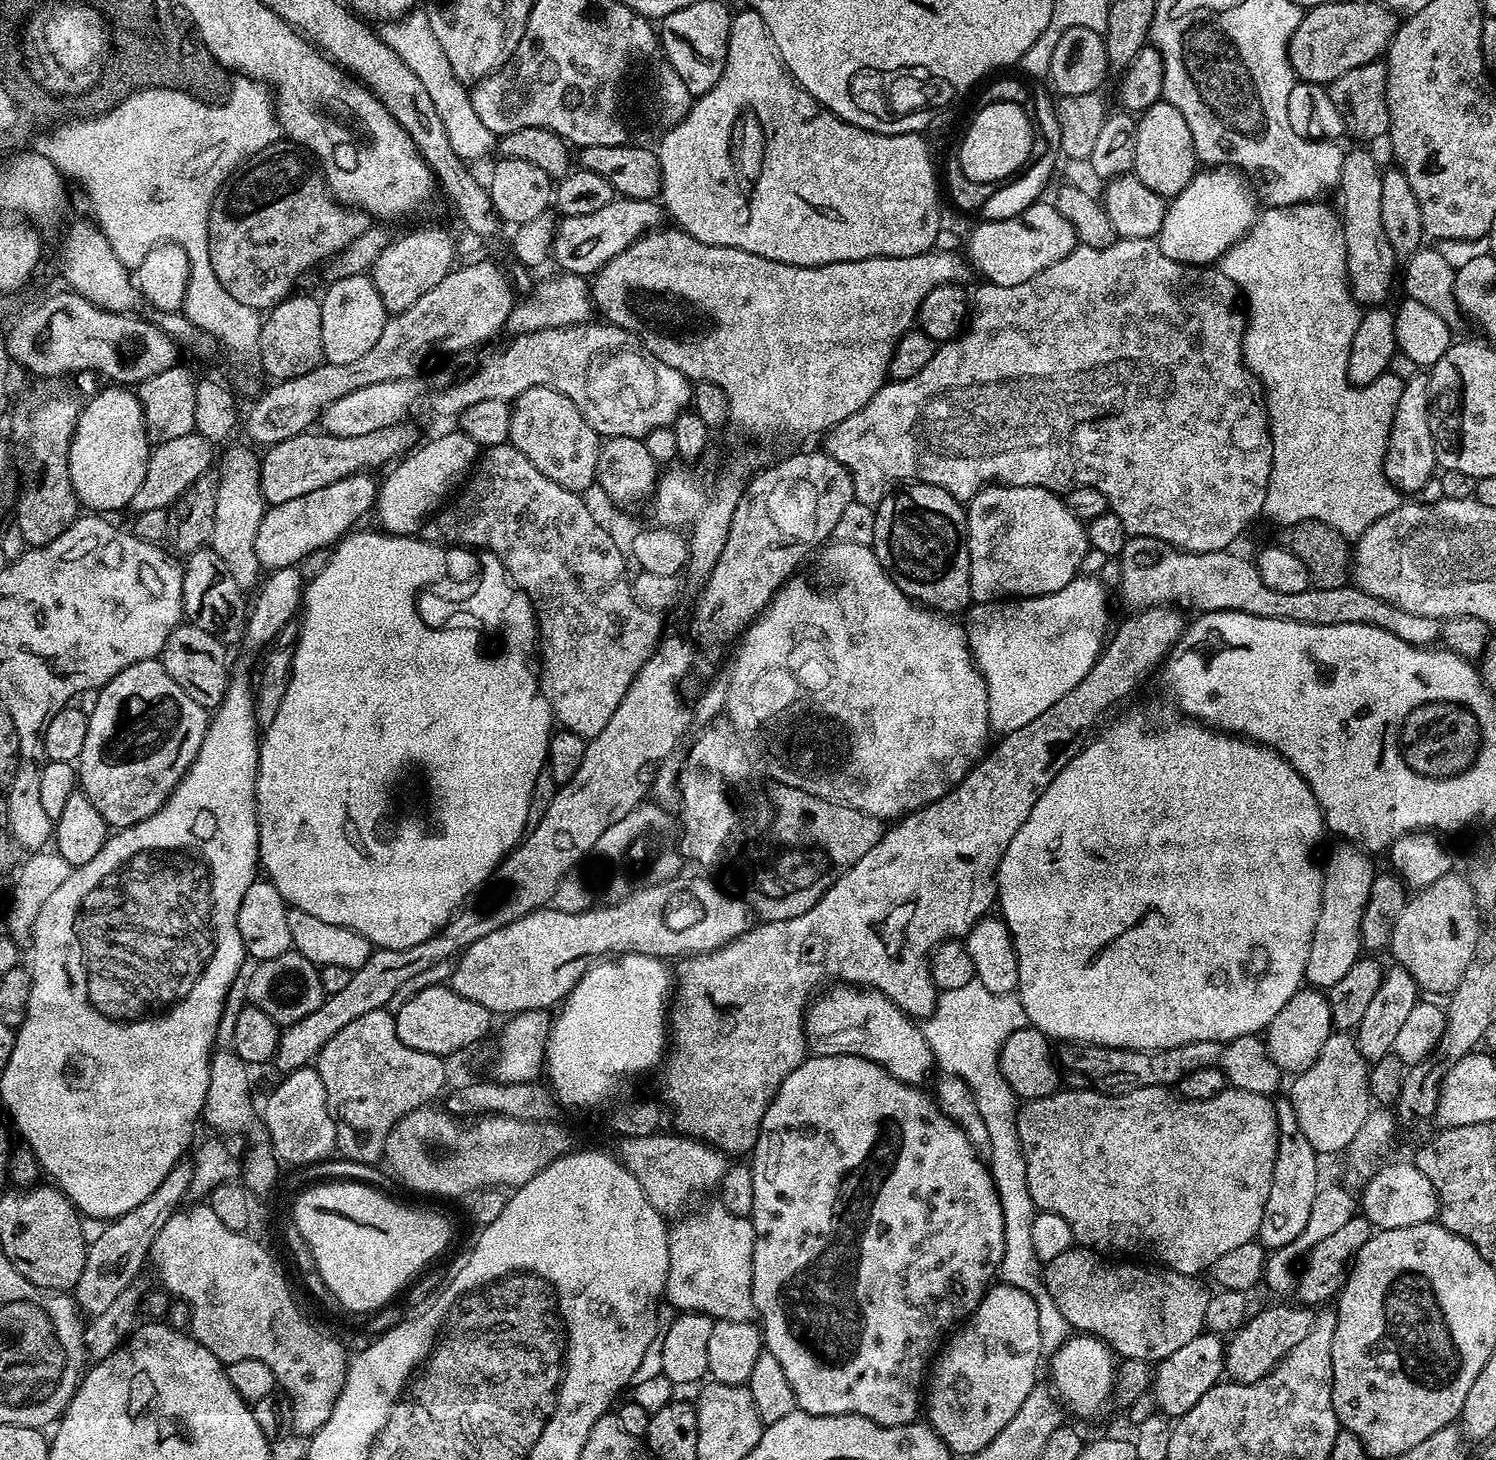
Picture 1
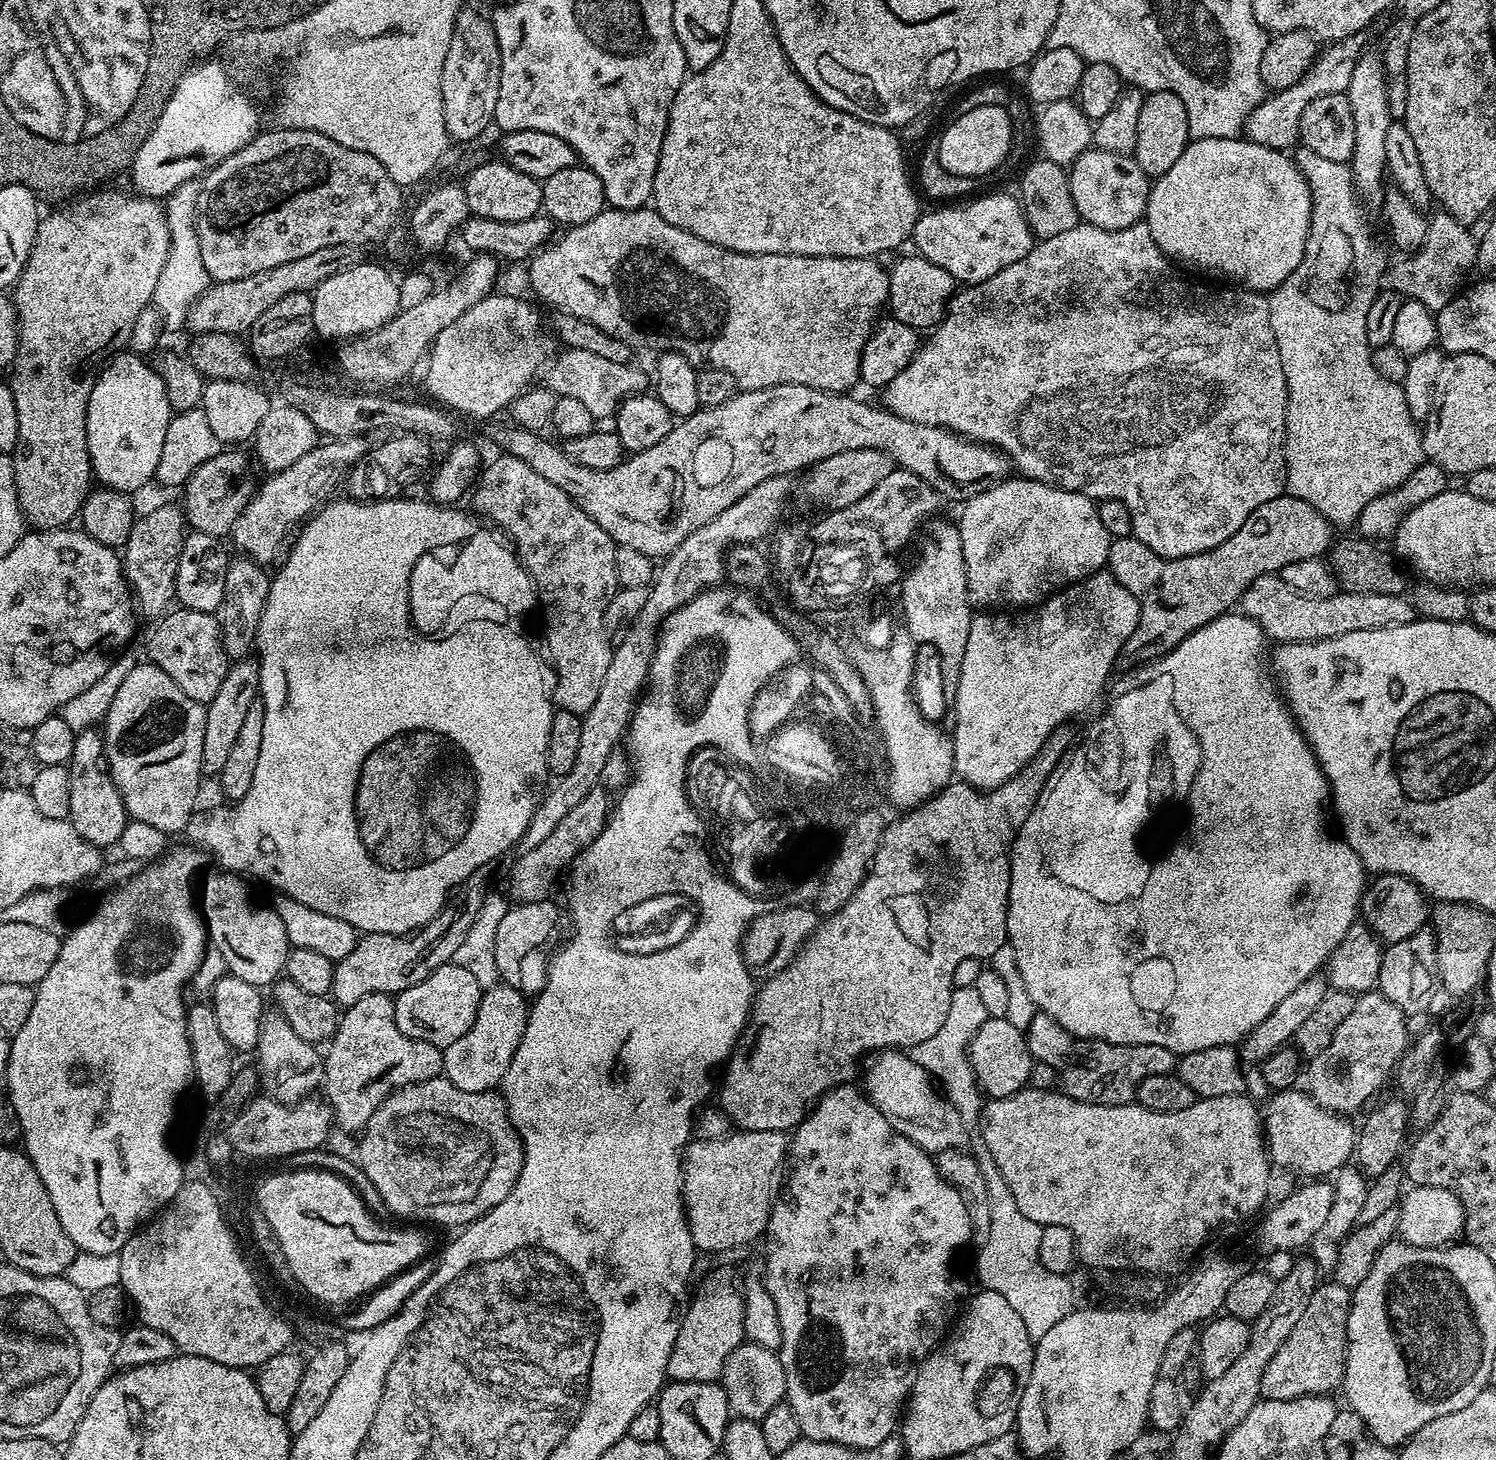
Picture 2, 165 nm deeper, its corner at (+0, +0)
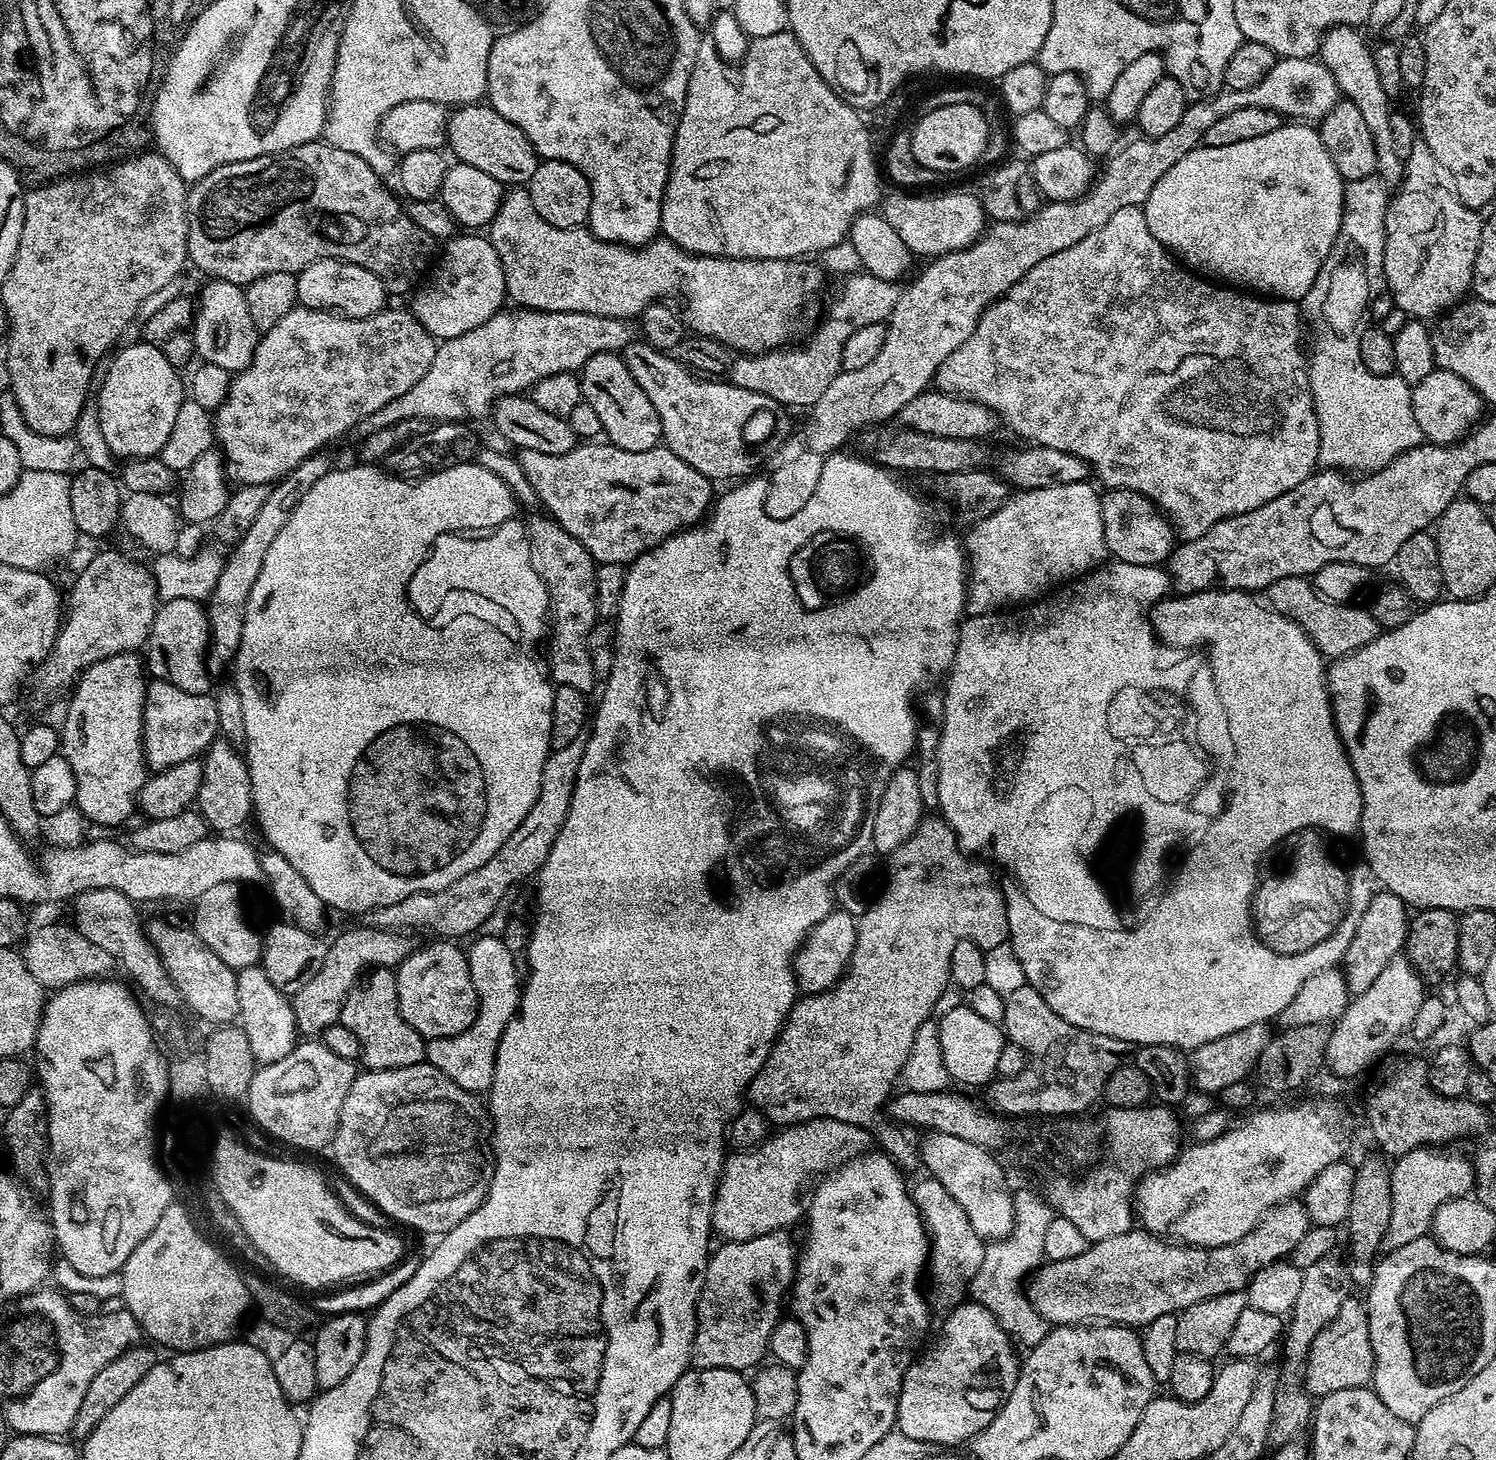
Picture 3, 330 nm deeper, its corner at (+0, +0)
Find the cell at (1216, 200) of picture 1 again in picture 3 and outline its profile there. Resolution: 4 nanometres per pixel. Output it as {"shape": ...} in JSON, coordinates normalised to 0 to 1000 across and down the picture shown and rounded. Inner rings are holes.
{"shape":[[[858,84],[849,92],[844,95],[834,95],[822,100],[800,100],[795,102],[789,110],[785,111],[779,119],[769,130],[767,137],[764,140],[766,155],[769,155],[769,160],[774,163],[774,166],[787,179],[791,179],[797,187],[810,193],[818,193],[827,199],[836,199],[845,204],[854,205],[871,206],[872,202],[878,196],[889,171],[896,160],[896,153],[898,149],[898,129],[900,125],[894,119],[889,105],[886,105],[886,100],[884,100],[884,95],[879,87],[872,84]]]}

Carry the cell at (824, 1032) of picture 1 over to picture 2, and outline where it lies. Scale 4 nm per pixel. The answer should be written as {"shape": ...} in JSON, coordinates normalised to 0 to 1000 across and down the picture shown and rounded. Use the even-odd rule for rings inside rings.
{"shape":[[[592,718],[585,721],[580,727],[576,742],[577,747],[599,775],[602,775],[621,790],[644,784],[646,775],[644,766],[640,760],[638,760],[636,755],[629,750],[620,734],[616,733],[616,730],[614,730],[614,727],[611,727],[606,720]]]}

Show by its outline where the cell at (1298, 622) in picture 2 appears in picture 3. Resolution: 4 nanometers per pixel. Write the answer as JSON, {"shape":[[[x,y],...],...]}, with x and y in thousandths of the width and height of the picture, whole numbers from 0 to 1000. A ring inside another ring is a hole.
{"shape":[[[870,395],[854,396],[854,399],[849,399],[849,401],[844,403],[844,408],[847,416],[851,419],[857,421],[860,425],[866,426],[876,437],[877,442],[886,451],[902,449],[905,445],[918,440],[918,437],[924,432],[922,427],[917,423],[914,416],[908,416],[908,413],[906,412],[892,414],[888,411],[884,411],[877,403],[876,399]]]}

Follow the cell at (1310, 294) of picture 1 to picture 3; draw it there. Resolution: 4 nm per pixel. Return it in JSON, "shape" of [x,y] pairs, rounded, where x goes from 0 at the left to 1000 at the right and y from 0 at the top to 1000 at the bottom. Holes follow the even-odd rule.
{"shape":[[[914,121],[900,124],[898,129],[898,149],[896,153],[896,160],[876,199],[870,206],[870,216],[873,225],[877,227],[877,241],[874,242],[874,264],[877,268],[877,277],[882,292],[882,317],[888,322],[903,322],[906,325],[920,323],[926,320],[934,311],[947,307],[952,301],[948,289],[945,289],[944,266],[934,257],[920,258],[913,253],[908,242],[908,232],[910,227],[909,218],[912,218],[915,213],[915,206],[918,202],[918,195],[913,192],[913,185],[906,186],[901,178],[898,167],[908,163],[916,168],[917,171],[924,169],[926,164],[925,147],[929,138],[929,129],[922,121]]]}

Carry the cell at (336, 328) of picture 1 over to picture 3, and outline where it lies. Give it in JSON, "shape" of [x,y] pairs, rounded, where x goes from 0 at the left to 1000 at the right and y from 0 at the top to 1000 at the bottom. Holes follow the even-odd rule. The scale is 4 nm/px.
{"shape":[[[213,178],[202,184],[198,189],[198,205],[204,211],[234,218],[245,218],[258,210],[257,194],[247,185],[231,178]]]}

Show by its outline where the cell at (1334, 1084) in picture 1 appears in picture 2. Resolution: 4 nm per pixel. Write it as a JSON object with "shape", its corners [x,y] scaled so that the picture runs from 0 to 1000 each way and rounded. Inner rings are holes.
{"shape":[[[921,678],[906,682],[905,692],[892,705],[889,716],[873,729],[874,747],[886,760],[904,763],[915,755],[914,753],[931,736],[932,732],[942,717],[941,696],[934,688]]]}

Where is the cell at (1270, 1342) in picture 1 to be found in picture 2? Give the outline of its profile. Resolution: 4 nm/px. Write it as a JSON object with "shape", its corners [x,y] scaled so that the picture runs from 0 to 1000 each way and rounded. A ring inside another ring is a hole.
{"shape":[[[888,878],[878,884],[868,908],[862,911],[862,916],[854,922],[854,926],[844,938],[842,955],[846,959],[862,959],[878,955],[890,955],[898,947],[898,934],[901,917],[900,905],[904,894],[904,883]]]}

